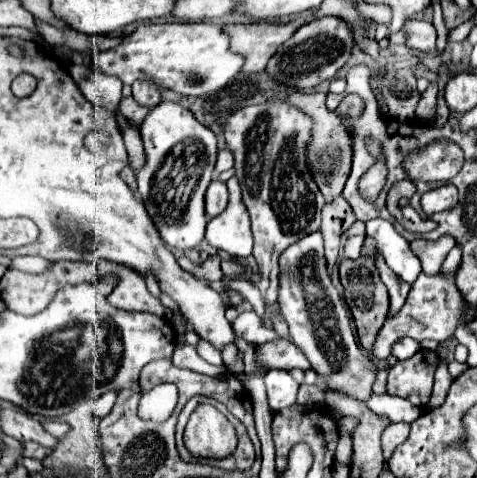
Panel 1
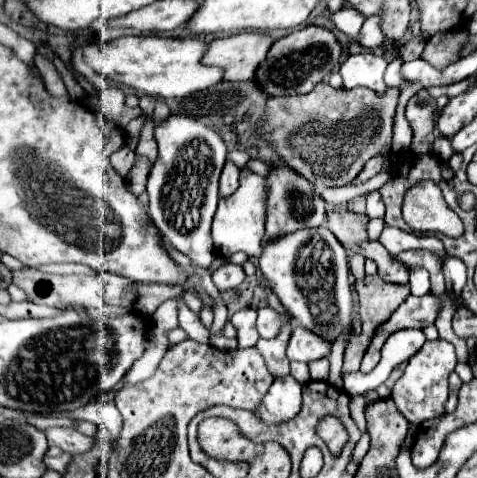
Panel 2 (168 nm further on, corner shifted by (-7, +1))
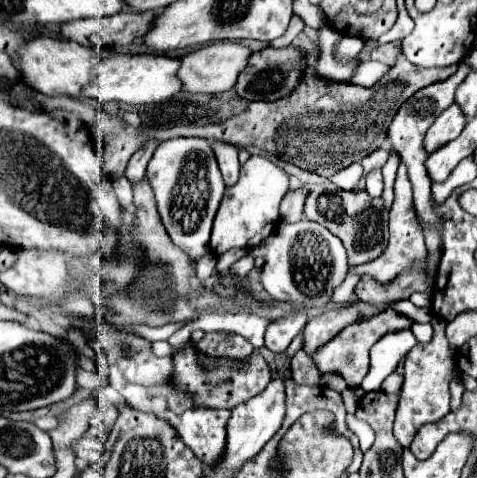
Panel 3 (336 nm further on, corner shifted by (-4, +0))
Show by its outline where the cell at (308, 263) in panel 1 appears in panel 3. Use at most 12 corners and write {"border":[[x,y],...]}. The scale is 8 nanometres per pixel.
{"border":[[299,220],[248,255],[273,300],[325,308],[349,270],[325,226]]}

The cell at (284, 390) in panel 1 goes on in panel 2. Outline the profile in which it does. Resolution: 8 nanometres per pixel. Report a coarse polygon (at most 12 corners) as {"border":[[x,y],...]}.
{"border":[[274,379],[254,411],[266,423],[292,419],[302,407],[302,383]]}

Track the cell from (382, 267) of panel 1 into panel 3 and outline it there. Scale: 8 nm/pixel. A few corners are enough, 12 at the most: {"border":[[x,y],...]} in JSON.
{"border":[[311,184],[305,218],[343,242],[351,268],[385,250],[383,198]]}

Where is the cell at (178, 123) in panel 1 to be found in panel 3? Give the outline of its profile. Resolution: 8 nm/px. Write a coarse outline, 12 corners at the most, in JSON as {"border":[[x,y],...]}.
{"border":[[171,138],[145,176],[193,264],[225,192],[211,142]]}

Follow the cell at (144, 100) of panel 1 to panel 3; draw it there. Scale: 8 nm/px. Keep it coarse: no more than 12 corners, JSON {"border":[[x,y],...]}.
{"border":[[149,142],[129,160],[125,176],[131,186],[145,178],[145,166],[157,142]]}

